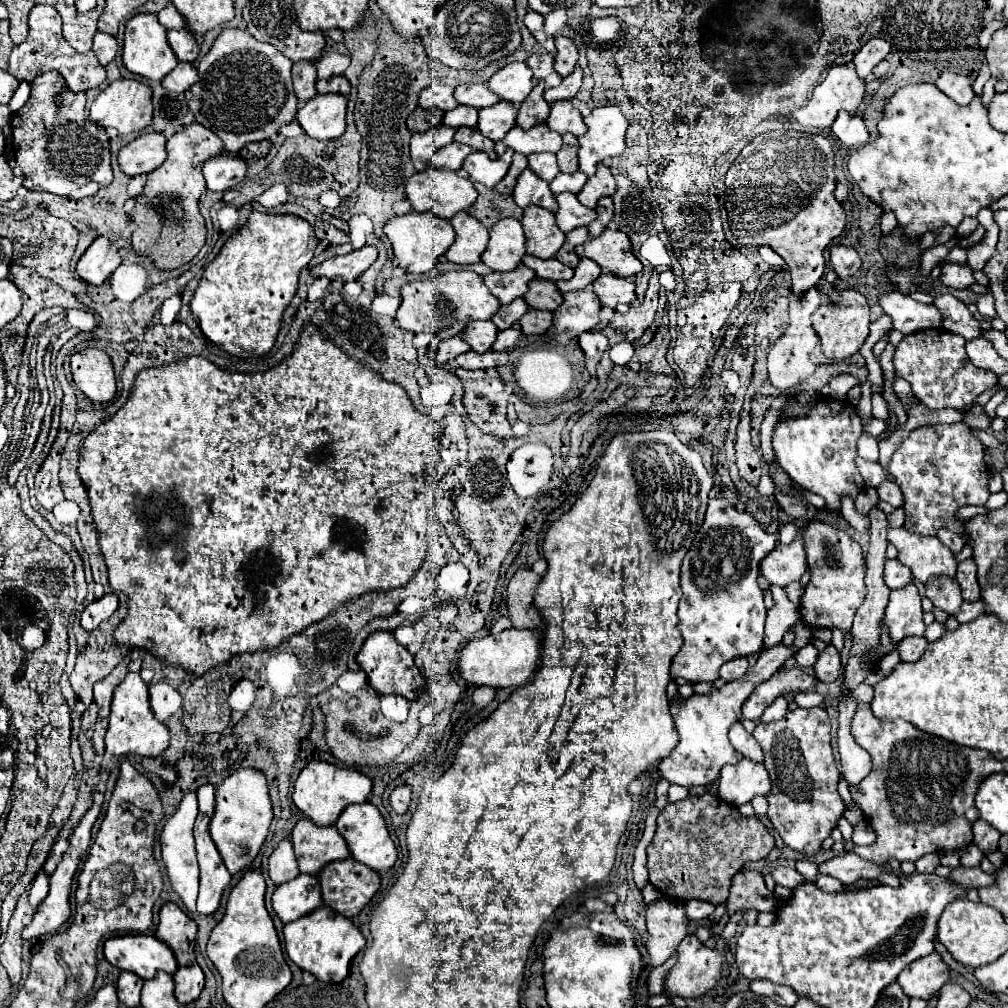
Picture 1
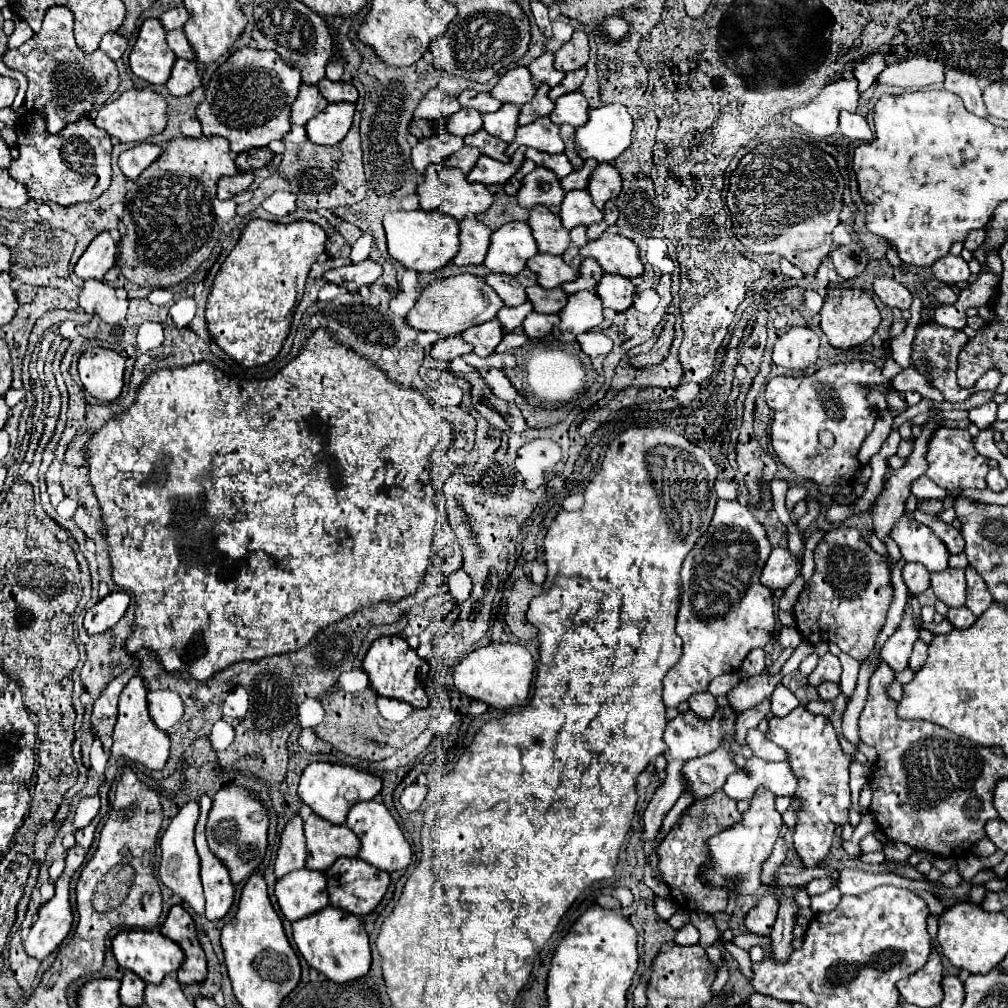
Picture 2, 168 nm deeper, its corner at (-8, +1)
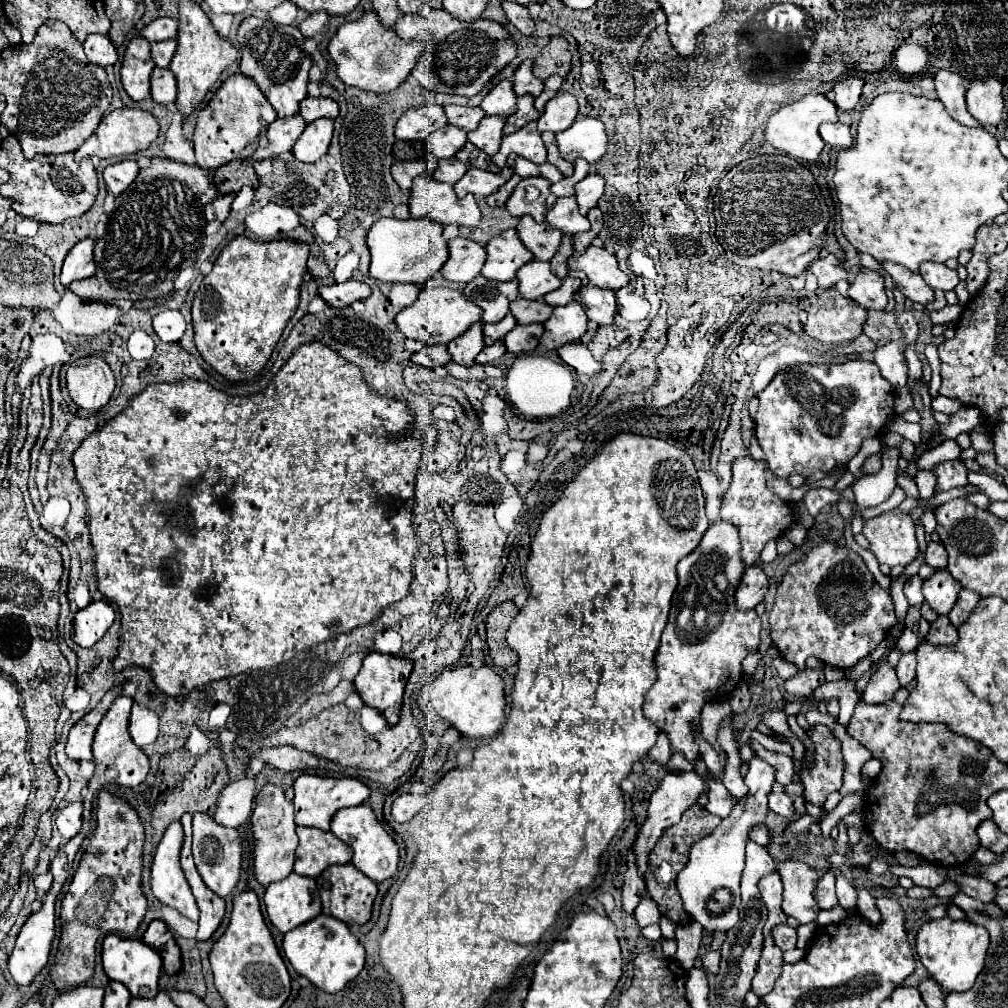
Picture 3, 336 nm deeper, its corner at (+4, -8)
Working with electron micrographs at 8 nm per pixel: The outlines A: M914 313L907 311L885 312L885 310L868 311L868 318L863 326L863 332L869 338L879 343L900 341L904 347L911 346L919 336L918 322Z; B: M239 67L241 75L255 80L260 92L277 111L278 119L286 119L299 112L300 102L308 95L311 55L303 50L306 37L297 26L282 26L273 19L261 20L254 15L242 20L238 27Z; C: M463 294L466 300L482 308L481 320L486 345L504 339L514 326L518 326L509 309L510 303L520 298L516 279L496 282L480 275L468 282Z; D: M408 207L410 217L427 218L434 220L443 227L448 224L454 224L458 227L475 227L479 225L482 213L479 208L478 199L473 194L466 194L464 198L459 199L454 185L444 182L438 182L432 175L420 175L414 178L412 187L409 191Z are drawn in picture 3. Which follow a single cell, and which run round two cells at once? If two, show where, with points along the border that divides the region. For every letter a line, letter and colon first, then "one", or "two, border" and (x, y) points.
A: one
B: one
C: two, border (509, 313), (499, 321), (482, 323)
D: one

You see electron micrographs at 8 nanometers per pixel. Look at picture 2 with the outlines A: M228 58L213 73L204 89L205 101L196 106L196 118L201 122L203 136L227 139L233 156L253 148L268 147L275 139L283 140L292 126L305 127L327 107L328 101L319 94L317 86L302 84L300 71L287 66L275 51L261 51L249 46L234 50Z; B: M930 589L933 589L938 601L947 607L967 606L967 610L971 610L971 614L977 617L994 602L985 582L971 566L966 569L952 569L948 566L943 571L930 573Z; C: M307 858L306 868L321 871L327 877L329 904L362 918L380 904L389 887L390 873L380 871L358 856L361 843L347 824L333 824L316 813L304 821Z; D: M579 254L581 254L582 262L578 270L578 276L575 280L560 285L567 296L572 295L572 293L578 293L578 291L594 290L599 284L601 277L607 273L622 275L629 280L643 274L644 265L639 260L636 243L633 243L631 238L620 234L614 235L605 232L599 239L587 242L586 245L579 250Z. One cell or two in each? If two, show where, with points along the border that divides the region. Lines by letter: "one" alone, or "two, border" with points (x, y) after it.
A: two, border (302, 84), (298, 88), (298, 92), (290, 107), (290, 122), (292, 125)
B: two, border (965, 569), (965, 587), (965, 605)
C: two, border (357, 856), (341, 856), (323, 871)
D: two, border (582, 260), (591, 257), (604, 273)

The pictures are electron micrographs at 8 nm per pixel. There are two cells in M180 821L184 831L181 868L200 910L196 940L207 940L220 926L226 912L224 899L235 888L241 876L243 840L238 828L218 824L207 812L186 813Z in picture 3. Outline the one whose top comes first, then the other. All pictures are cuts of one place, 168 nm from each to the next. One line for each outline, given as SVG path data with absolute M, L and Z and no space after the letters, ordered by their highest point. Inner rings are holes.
M197 812L192 815L192 855L195 866L204 884L215 892L216 896L225 899L241 876L243 840L240 831L238 828L218 824L210 813Z
M190 813L183 814L180 821L183 825L184 842L180 853L180 863L185 879L193 891L193 896L199 906L199 929L197 930L196 940L207 940L211 938L213 932L217 930L225 914L225 900L216 896L215 892L210 890L204 884L203 879L197 871L192 855L192 818Z

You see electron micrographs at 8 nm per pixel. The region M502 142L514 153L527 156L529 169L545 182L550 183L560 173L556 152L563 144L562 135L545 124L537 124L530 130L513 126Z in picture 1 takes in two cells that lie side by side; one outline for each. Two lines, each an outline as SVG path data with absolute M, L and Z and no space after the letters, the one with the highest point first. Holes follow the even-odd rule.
M537 124L530 130L513 126L502 138L502 142L514 153L525 156L533 153L556 153L563 144L562 135L551 131L545 124Z
M533 153L527 159L529 169L545 182L550 183L560 173L556 153Z

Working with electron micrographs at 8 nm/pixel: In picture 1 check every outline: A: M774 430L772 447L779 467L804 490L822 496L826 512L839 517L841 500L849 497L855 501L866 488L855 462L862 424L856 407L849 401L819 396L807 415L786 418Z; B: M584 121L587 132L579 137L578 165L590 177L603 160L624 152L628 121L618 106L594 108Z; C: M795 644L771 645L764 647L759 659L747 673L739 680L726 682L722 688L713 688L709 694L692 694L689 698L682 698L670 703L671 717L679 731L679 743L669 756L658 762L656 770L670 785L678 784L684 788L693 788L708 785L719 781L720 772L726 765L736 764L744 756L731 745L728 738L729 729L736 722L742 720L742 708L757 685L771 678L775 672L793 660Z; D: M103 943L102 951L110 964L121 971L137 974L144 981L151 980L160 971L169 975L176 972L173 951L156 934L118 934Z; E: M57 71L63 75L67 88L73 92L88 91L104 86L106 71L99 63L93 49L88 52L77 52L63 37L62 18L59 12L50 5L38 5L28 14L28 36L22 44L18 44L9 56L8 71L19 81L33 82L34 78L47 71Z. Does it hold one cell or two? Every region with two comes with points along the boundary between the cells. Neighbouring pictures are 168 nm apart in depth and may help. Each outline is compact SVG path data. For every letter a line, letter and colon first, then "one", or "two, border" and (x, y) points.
A: one
B: one
C: one
D: one
E: one

